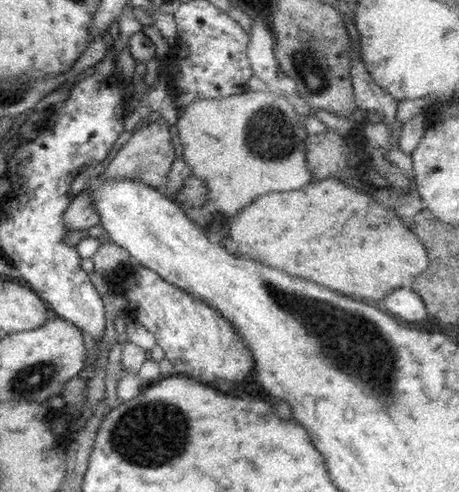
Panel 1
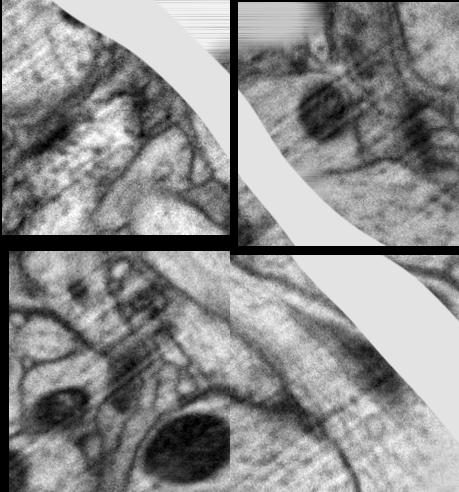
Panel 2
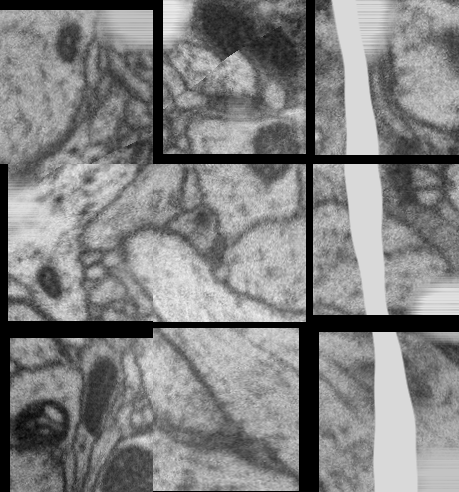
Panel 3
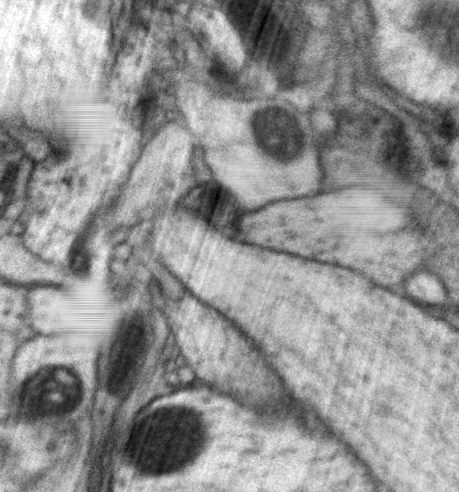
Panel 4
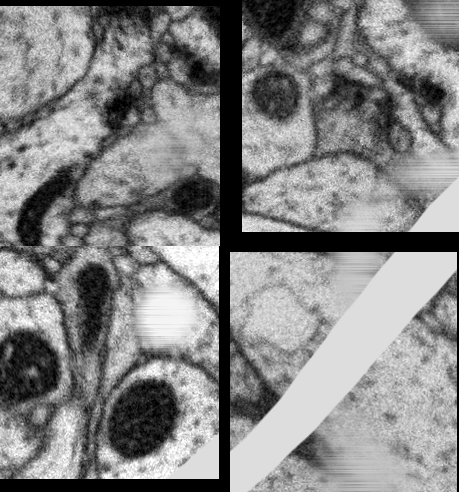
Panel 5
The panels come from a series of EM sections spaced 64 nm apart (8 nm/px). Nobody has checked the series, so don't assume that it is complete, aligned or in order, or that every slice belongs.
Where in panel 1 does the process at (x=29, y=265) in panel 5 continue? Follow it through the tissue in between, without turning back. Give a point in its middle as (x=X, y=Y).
(x=16, y=309)

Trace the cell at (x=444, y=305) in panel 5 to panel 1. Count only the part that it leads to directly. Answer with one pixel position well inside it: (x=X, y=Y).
(x=406, y=303)

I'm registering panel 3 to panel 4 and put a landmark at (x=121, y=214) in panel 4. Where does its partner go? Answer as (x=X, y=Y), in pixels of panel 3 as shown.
(x=102, y=236)

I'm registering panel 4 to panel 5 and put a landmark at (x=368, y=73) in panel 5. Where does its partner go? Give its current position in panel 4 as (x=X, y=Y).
(x=372, y=104)

